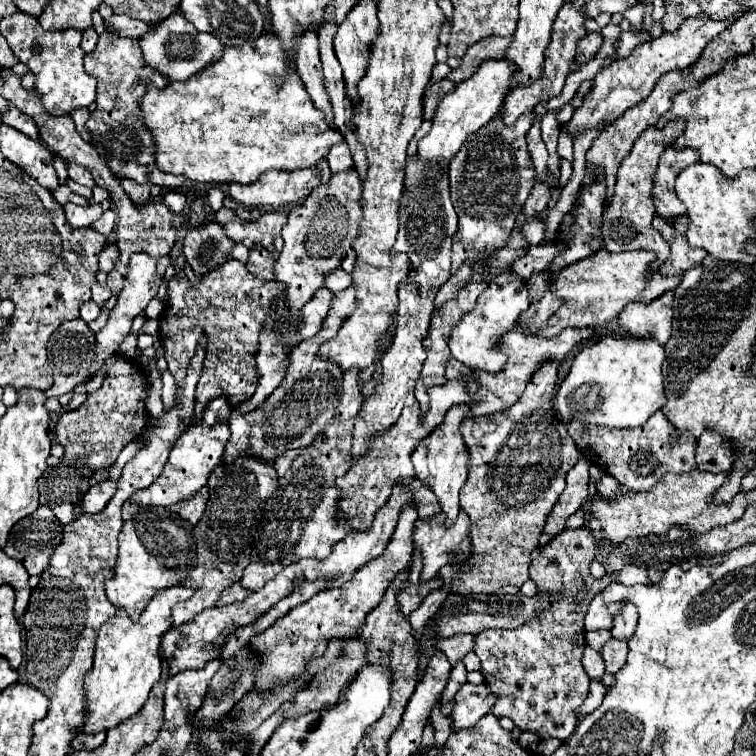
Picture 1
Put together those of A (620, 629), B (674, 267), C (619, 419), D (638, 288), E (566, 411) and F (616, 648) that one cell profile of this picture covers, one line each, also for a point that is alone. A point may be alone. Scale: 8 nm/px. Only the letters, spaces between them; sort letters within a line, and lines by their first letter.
A
B
C E
D
F

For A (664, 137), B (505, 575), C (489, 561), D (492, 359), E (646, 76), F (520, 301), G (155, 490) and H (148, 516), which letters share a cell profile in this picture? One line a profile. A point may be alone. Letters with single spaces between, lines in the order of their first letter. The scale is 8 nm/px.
A
B C
D F
E
G
H

